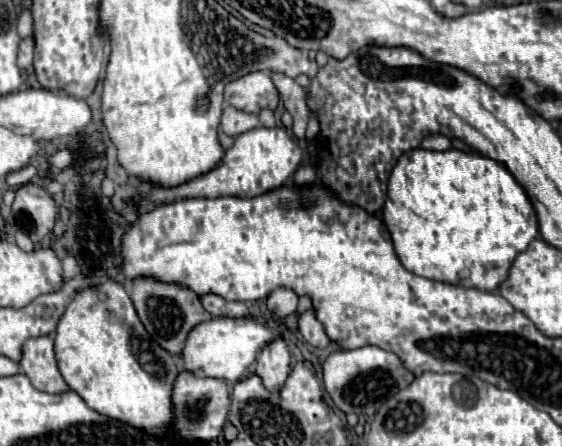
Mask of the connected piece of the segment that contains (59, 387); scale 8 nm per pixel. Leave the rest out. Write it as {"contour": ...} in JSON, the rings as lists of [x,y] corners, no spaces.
{"contour":[[[48,335],[32,337],[24,341],[20,369],[40,391],[62,393],[68,389],[66,381],[58,373],[58,365],[54,357],[54,341]]]}

